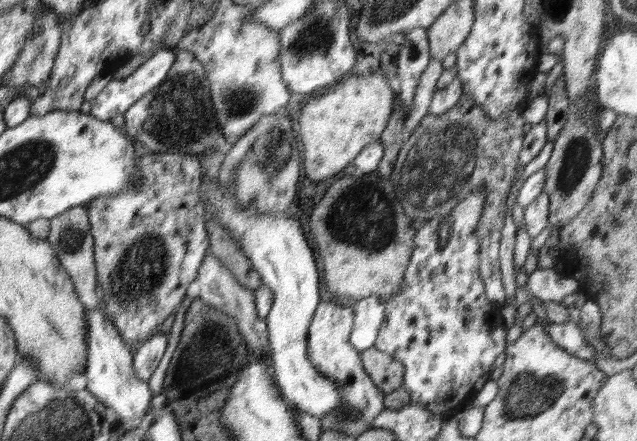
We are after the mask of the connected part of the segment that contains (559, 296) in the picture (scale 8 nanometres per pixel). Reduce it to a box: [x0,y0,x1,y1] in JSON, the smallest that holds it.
[527,268,579,302]

